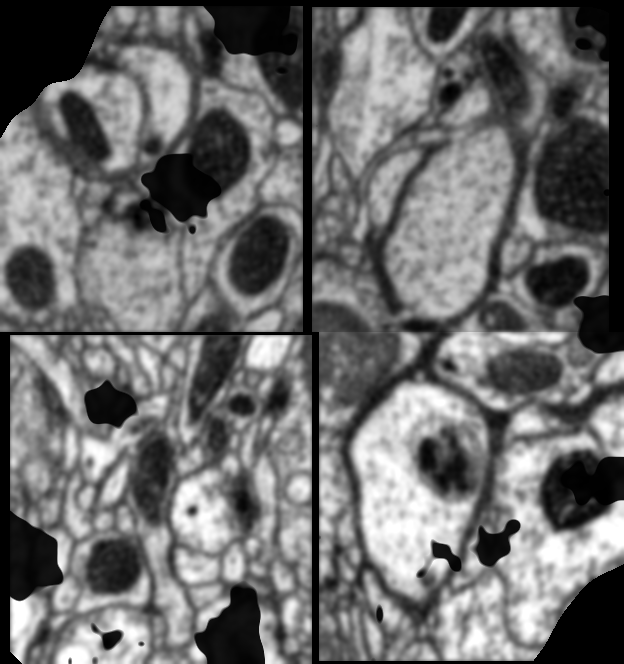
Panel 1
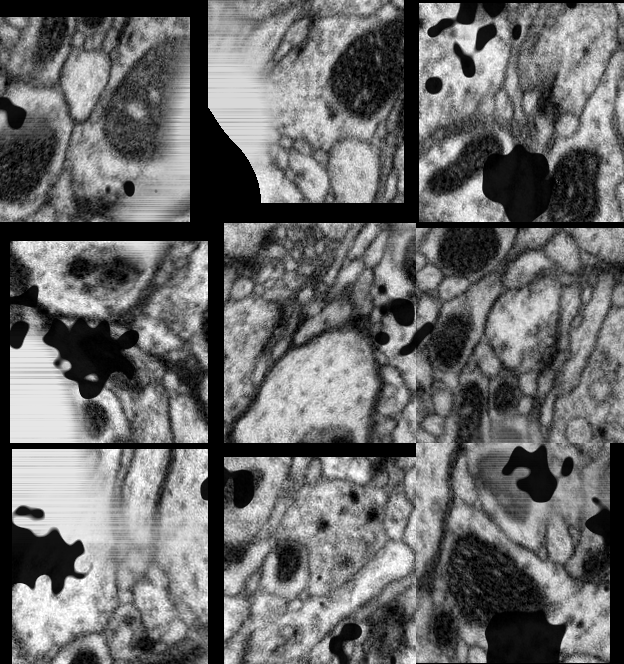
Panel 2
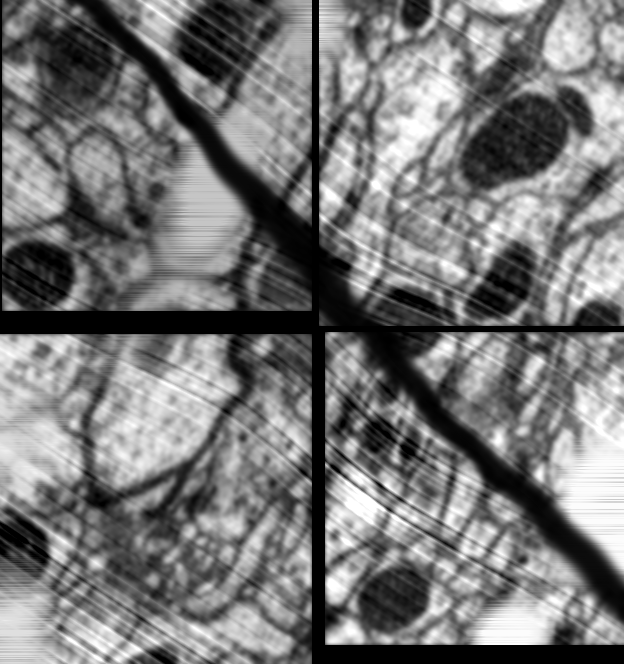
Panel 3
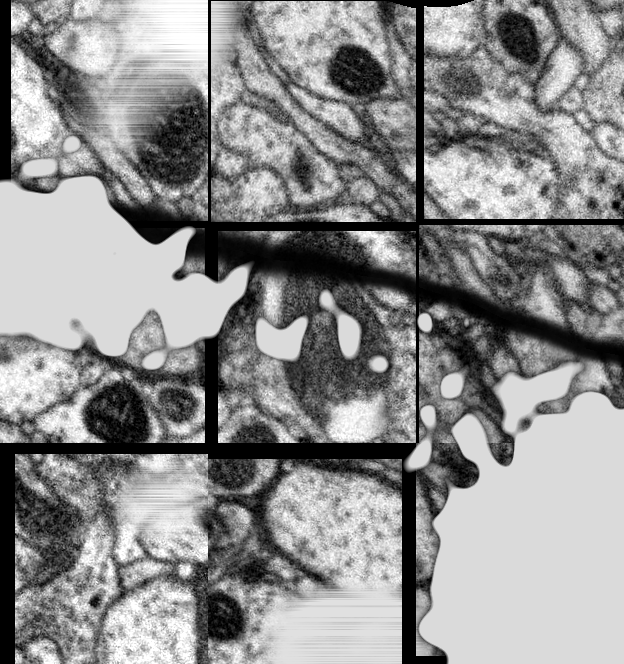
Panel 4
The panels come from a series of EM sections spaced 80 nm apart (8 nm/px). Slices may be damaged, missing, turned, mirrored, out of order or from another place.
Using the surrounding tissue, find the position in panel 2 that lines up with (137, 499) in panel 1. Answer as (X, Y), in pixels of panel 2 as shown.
(453, 306)

